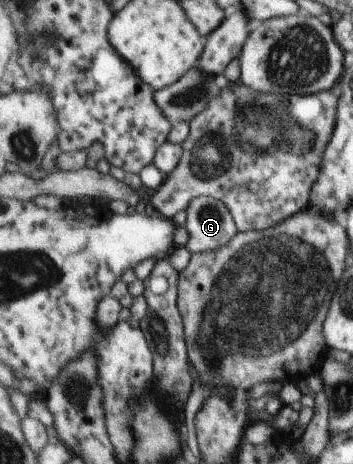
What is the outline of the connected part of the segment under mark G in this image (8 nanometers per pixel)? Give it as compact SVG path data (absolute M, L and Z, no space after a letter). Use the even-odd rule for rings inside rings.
M199 197L190 203L186 214L184 226L190 234L186 247L192 254L217 251L238 235L237 223L219 199Z

